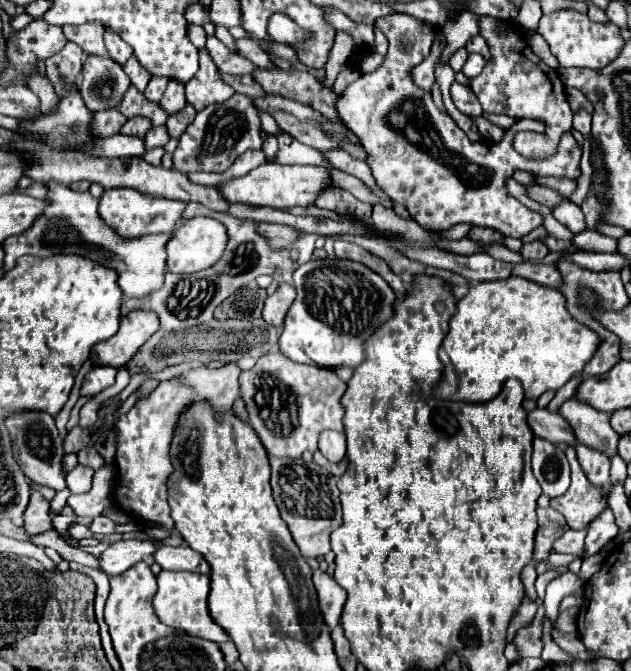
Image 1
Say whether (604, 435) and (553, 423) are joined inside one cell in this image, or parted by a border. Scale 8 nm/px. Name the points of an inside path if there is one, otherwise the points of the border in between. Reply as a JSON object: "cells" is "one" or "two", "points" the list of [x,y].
{"cells":"two","points":[[559,413],[561,413],[561,416],[563,416],[563,418],[567,420],[567,422],[571,425],[572,431],[575,431],[577,443]]}

